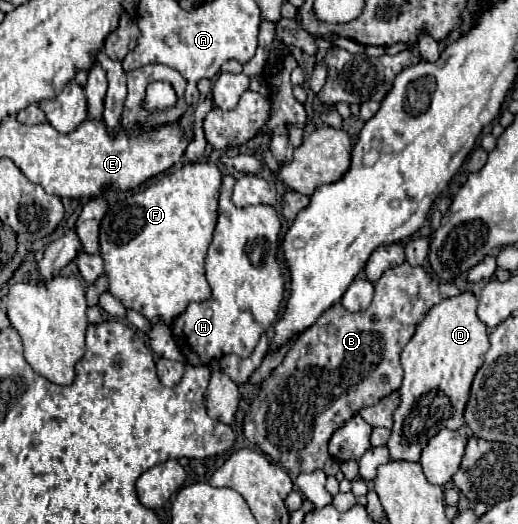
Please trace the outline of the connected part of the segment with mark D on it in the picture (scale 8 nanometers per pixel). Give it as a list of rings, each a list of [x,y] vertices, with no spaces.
[[[461,293],[451,299],[443,299],[439,305],[435,305],[425,319],[419,323],[415,335],[401,351],[401,367],[405,371],[403,385],[397,389],[401,403],[393,413],[393,429],[391,437],[387,441],[389,457],[391,461],[411,461],[417,463],[421,459],[421,451],[433,439],[443,427],[447,429],[459,429],[465,425],[465,405],[469,401],[471,381],[481,363],[485,361],[485,353],[489,349],[489,333],[485,325],[477,319],[477,299],[473,293]]]

